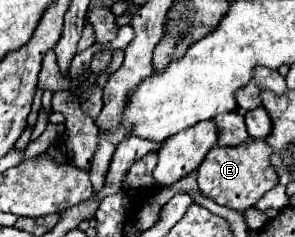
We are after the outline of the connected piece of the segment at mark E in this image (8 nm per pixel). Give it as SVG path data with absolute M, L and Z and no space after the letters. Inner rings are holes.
M249 139L245 145L237 145L233 149L213 147L199 167L199 189L205 197L213 199L219 205L245 213L251 209L269 189L277 185L277 173L269 163L273 149L267 141Z

